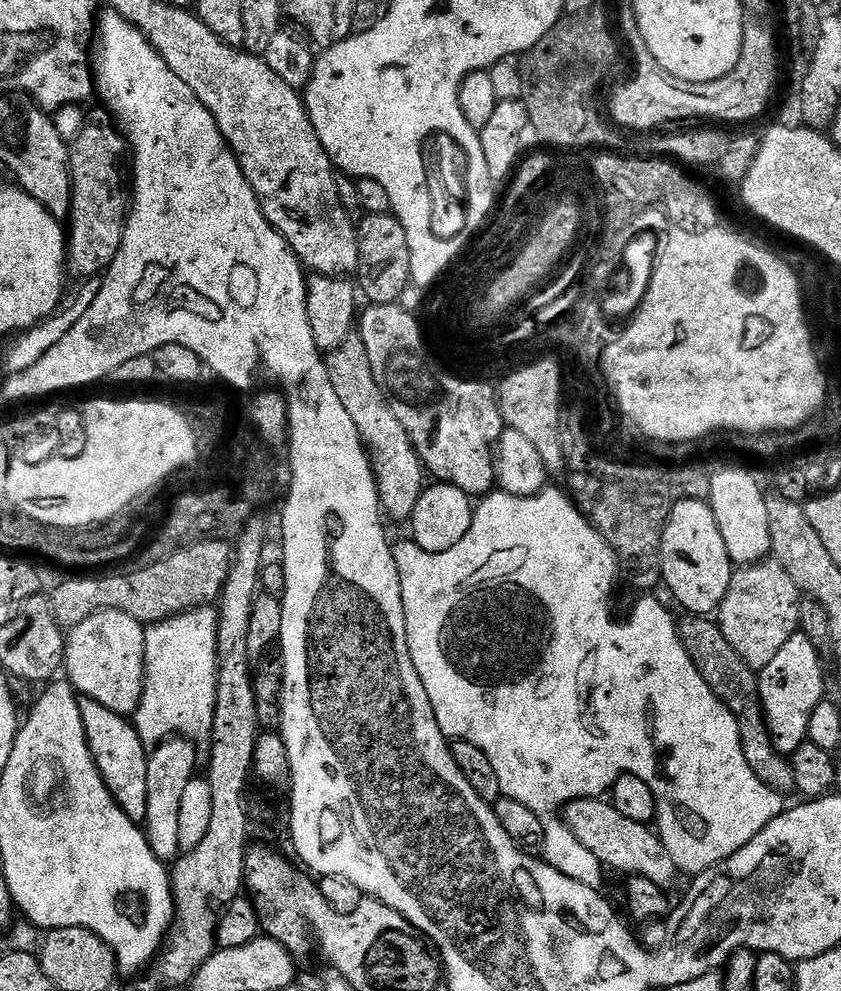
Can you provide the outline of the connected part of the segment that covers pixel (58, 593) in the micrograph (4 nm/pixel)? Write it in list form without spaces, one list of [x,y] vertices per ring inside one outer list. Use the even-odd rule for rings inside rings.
[[[204,538],[208,540],[204,540],[201,544],[192,544],[189,546],[182,546],[179,550],[177,550],[174,554],[170,554],[164,560],[153,560],[151,562],[145,563],[145,568],[140,568],[137,572],[132,572],[129,576],[104,576],[108,574],[100,574],[100,576],[95,580],[95,575],[92,574],[84,574],[81,580],[64,580],[60,585],[57,586],[53,592],[50,592],[50,603],[52,605],[52,613],[54,614],[54,618],[60,624],[60,627],[65,630],[70,630],[75,624],[81,624],[86,618],[90,618],[90,614],[94,614],[99,609],[109,608],[110,610],[122,610],[126,614],[130,614],[130,618],[134,618],[135,620],[139,620],[141,624],[145,626],[151,626],[153,624],[157,624],[159,620],[168,620],[171,616],[179,616],[182,612],[191,612],[194,608],[202,608],[208,605],[211,605],[213,601],[219,597],[220,591],[224,588],[224,583],[226,582],[226,578],[228,577],[228,572],[232,569],[232,558],[233,553],[230,551],[229,545],[228,548],[223,539],[220,538]]]

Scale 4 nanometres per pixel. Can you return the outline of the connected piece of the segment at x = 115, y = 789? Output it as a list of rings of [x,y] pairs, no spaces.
[[[87,698],[80,700],[80,713],[92,757],[109,792],[116,799],[116,805],[130,819],[143,822],[146,818],[146,774],[150,752],[143,738],[136,733],[135,723],[131,719],[119,716],[114,710],[106,710],[106,706]]]

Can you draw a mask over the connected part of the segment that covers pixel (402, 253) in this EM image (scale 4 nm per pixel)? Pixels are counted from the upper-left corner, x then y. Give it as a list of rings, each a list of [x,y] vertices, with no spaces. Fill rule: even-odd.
[[[391,214],[365,215],[364,221],[359,221],[356,237],[358,238],[358,266],[355,275],[360,276],[359,291],[368,299],[369,305],[395,304],[407,288],[410,288],[412,271],[410,270],[410,242],[406,242],[406,230],[402,230],[402,222]]]

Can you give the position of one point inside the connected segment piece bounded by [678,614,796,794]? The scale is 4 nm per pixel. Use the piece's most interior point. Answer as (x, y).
(731, 679)

